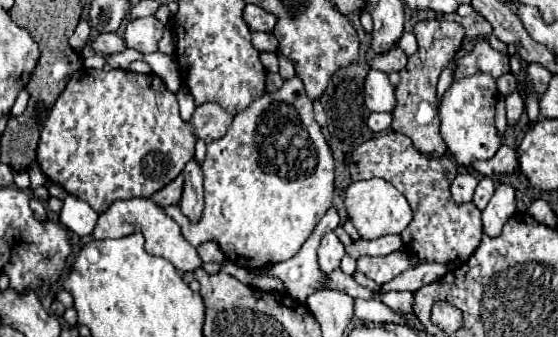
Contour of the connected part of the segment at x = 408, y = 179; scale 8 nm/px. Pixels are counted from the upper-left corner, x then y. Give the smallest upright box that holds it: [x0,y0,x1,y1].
[351,131,481,263]

